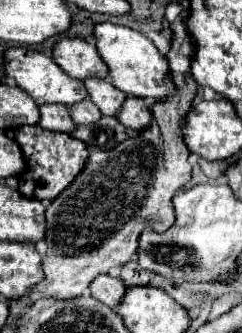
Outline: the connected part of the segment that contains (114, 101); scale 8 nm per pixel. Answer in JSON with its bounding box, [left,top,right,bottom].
[84,77,126,117]

